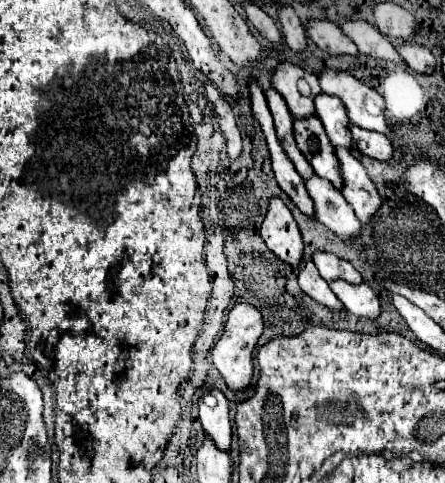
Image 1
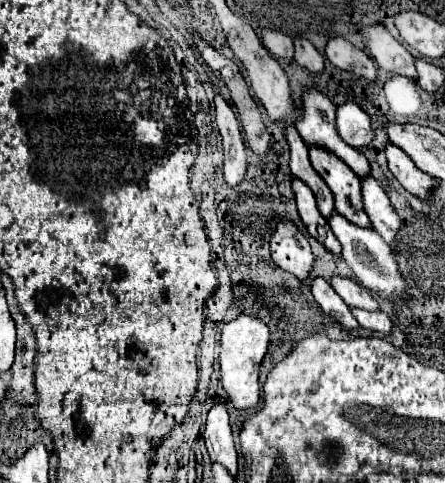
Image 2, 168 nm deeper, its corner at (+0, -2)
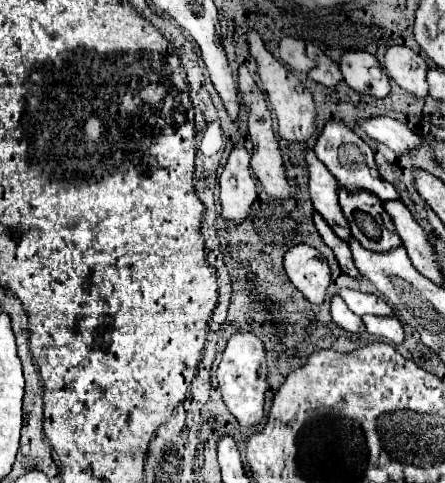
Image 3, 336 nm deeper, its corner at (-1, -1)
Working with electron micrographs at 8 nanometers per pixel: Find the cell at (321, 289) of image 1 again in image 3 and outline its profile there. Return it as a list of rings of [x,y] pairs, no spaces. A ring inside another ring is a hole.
[[[331,296],[331,318],[337,326],[349,330],[349,332],[363,332],[363,322],[359,316],[355,316],[345,304],[343,300],[339,300],[339,296]]]

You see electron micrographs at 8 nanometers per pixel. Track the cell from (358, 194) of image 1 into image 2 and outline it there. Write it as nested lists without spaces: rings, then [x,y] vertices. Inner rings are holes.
[[[374,177],[362,179],[362,197],[364,197],[366,215],[370,217],[374,231],[378,231],[388,245],[394,245],[402,221],[396,209],[392,207],[386,191],[380,187],[380,183]]]

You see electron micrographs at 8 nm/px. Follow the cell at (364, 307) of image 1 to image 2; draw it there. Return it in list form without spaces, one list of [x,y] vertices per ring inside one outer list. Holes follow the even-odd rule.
[[[354,309],[352,315],[358,319],[360,327],[364,329],[372,329],[372,331],[378,331],[382,335],[390,335],[392,333],[392,319],[384,313],[384,311],[364,311],[364,309]]]

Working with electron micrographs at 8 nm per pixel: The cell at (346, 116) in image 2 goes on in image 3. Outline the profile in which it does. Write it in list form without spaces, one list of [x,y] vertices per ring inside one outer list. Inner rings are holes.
[[[377,116],[377,118],[369,118],[369,120],[359,120],[355,124],[355,132],[359,132],[359,134],[363,132],[371,140],[387,144],[389,148],[393,148],[395,152],[401,152],[401,154],[407,154],[411,148],[421,144],[417,132],[409,130],[399,120],[385,118],[385,116]]]

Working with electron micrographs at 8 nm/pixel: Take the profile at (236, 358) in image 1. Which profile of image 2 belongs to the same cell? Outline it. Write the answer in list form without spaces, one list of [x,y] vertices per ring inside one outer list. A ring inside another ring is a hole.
[[[240,315],[238,319],[224,325],[222,331],[222,349],[220,349],[220,381],[222,387],[232,401],[232,405],[242,409],[252,409],[260,401],[260,389],[258,389],[258,369],[268,349],[268,327],[250,315]]]

